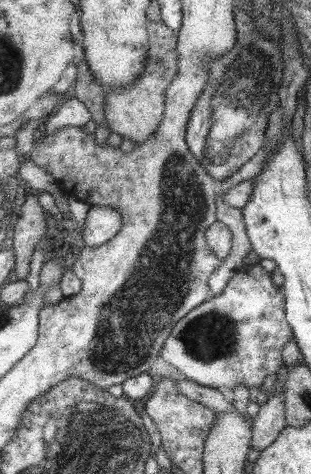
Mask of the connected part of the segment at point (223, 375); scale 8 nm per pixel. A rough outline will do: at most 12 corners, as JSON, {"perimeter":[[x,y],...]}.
{"perimeter":[[259,264],[162,345],[179,376],[260,388],[292,338]]}

